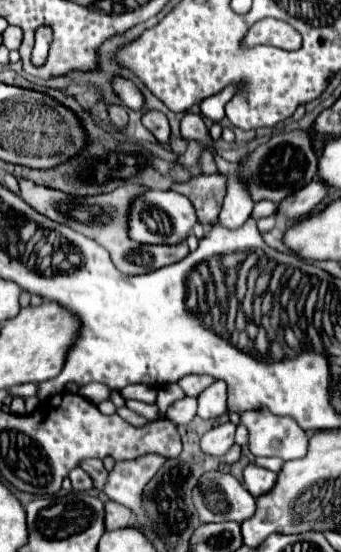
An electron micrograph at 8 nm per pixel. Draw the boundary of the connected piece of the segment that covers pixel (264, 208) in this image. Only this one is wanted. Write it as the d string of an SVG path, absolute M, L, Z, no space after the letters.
M263 200L263 202L257 202L257 204L255 204L255 208L253 208L253 212L251 212L251 218L259 220L259 218L271 216L271 214L275 214L275 212L277 212L277 206L275 206L273 202Z

